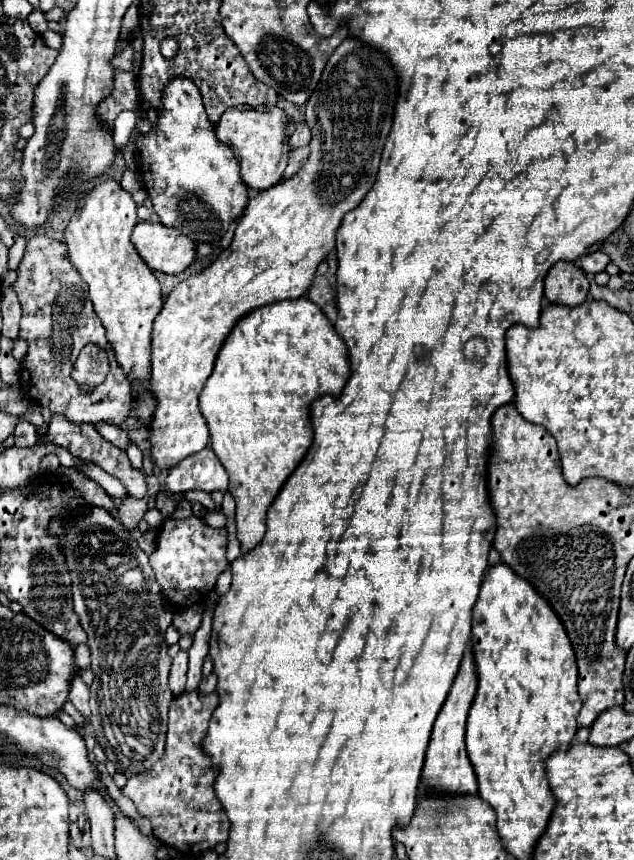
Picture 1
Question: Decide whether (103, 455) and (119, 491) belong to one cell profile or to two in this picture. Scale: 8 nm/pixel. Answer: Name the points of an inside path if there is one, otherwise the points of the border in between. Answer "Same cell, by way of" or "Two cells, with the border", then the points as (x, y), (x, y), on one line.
Two cells, with the border (75, 458), (83, 460), (88, 464), (98, 465), (98, 468), (101, 468), (103, 471), (109, 473), (109, 475), (116, 477), (127, 488), (128, 496)

